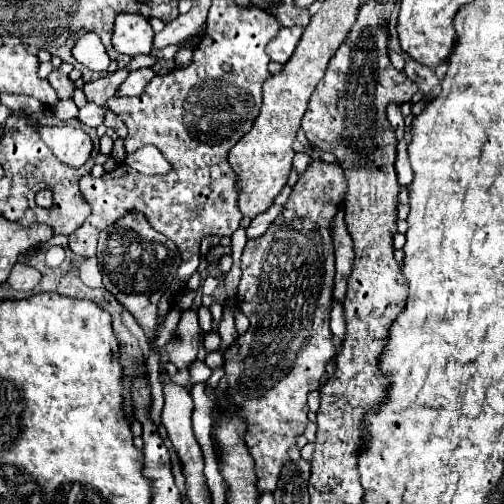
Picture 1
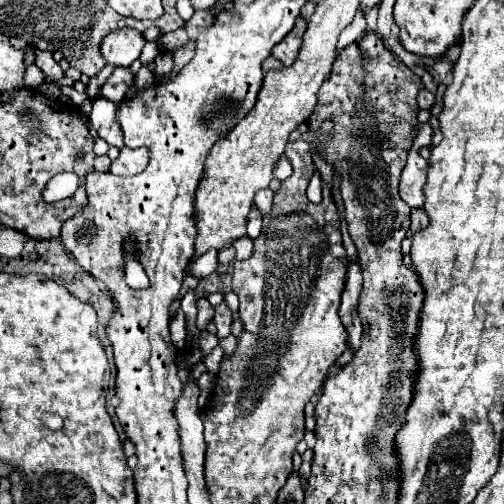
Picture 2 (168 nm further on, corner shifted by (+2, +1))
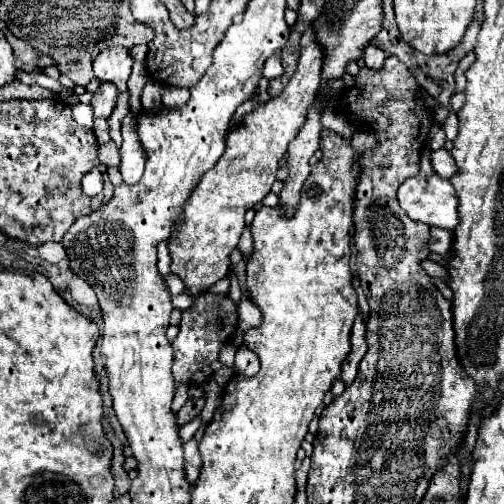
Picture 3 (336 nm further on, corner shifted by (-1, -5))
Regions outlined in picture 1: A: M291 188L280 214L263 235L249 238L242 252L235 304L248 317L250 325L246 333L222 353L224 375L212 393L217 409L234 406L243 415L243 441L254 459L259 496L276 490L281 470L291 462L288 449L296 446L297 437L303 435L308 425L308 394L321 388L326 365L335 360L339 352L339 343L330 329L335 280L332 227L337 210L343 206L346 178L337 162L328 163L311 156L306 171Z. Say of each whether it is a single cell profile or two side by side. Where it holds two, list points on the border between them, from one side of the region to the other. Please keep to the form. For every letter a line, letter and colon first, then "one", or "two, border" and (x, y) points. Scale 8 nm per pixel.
A: one

